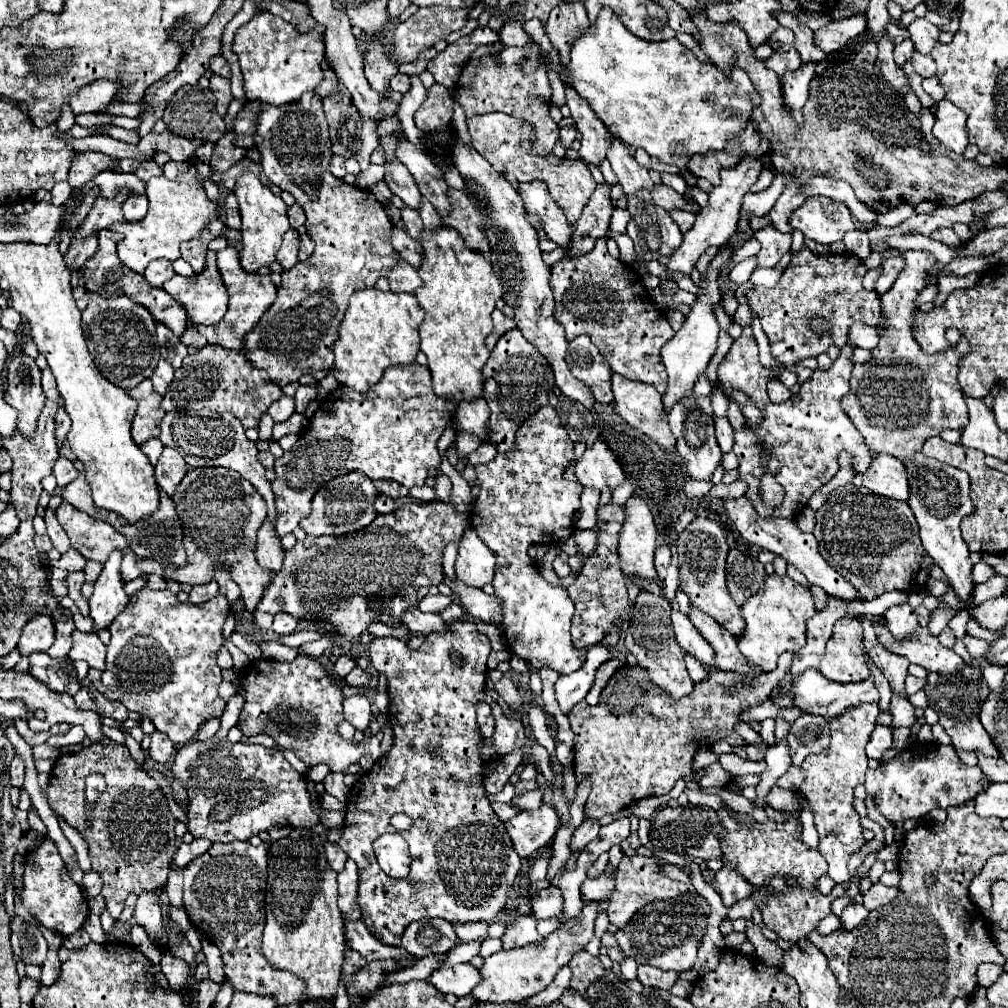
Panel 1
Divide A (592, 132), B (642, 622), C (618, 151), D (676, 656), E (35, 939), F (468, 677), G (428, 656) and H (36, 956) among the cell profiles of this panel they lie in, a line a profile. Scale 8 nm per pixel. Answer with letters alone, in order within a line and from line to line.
A
B D
C
E H
F G

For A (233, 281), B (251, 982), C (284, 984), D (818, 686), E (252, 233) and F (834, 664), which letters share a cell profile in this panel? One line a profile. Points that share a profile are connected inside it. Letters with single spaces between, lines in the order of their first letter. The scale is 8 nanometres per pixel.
A
B C
D
E
F

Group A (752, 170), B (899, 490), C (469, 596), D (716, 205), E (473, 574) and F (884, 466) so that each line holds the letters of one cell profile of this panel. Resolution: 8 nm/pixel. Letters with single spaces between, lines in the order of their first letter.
A D
B F
C
E

